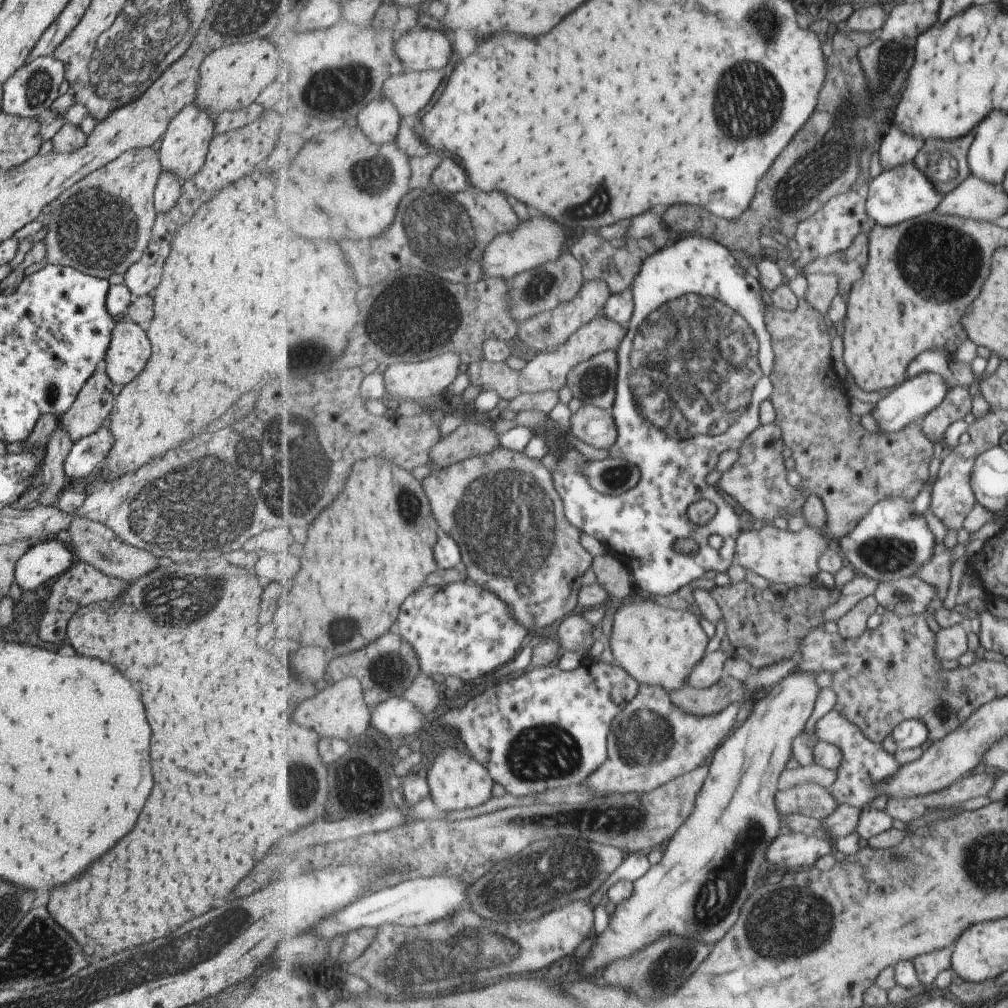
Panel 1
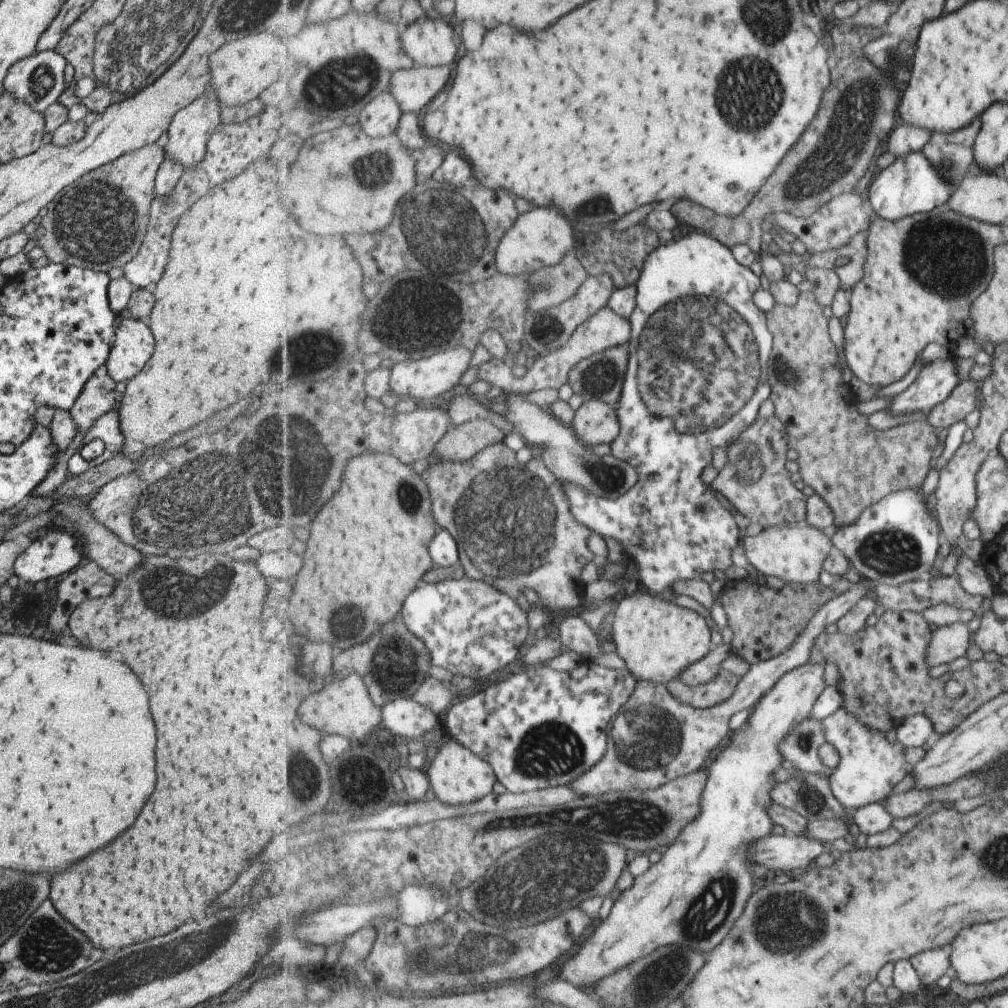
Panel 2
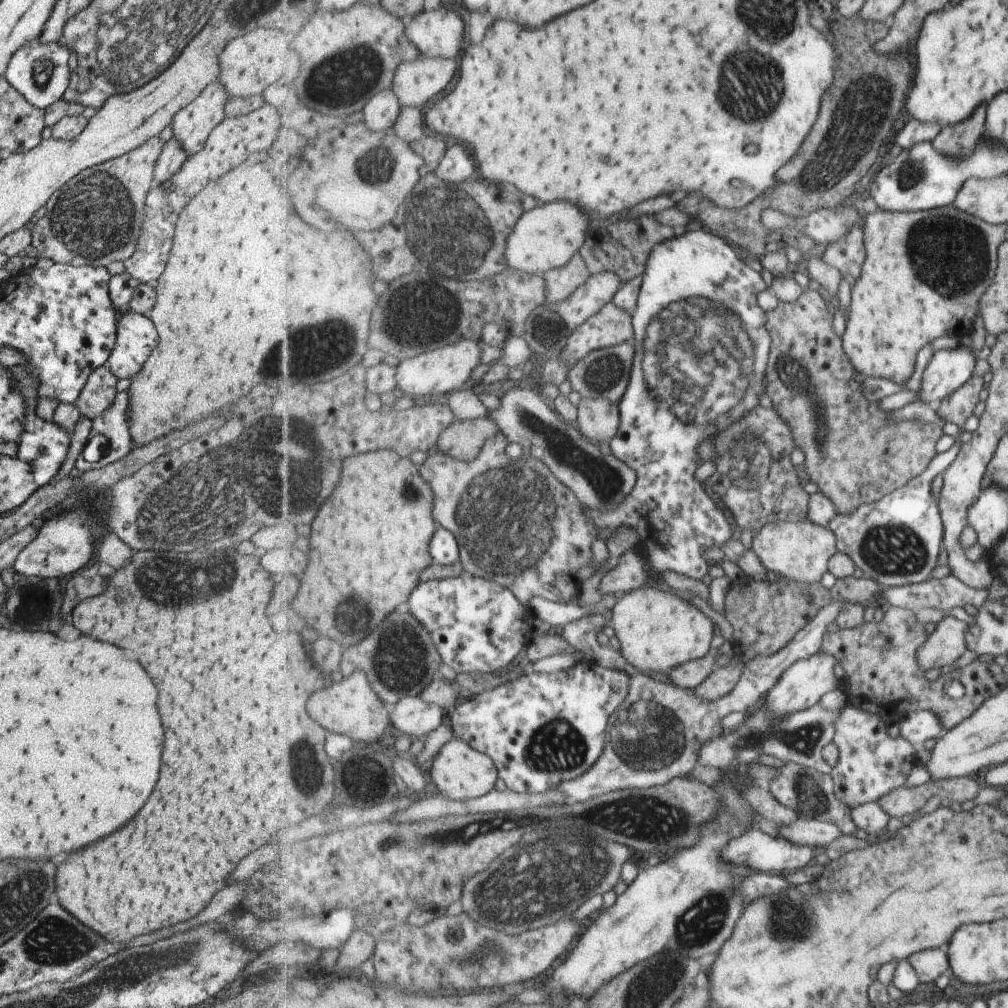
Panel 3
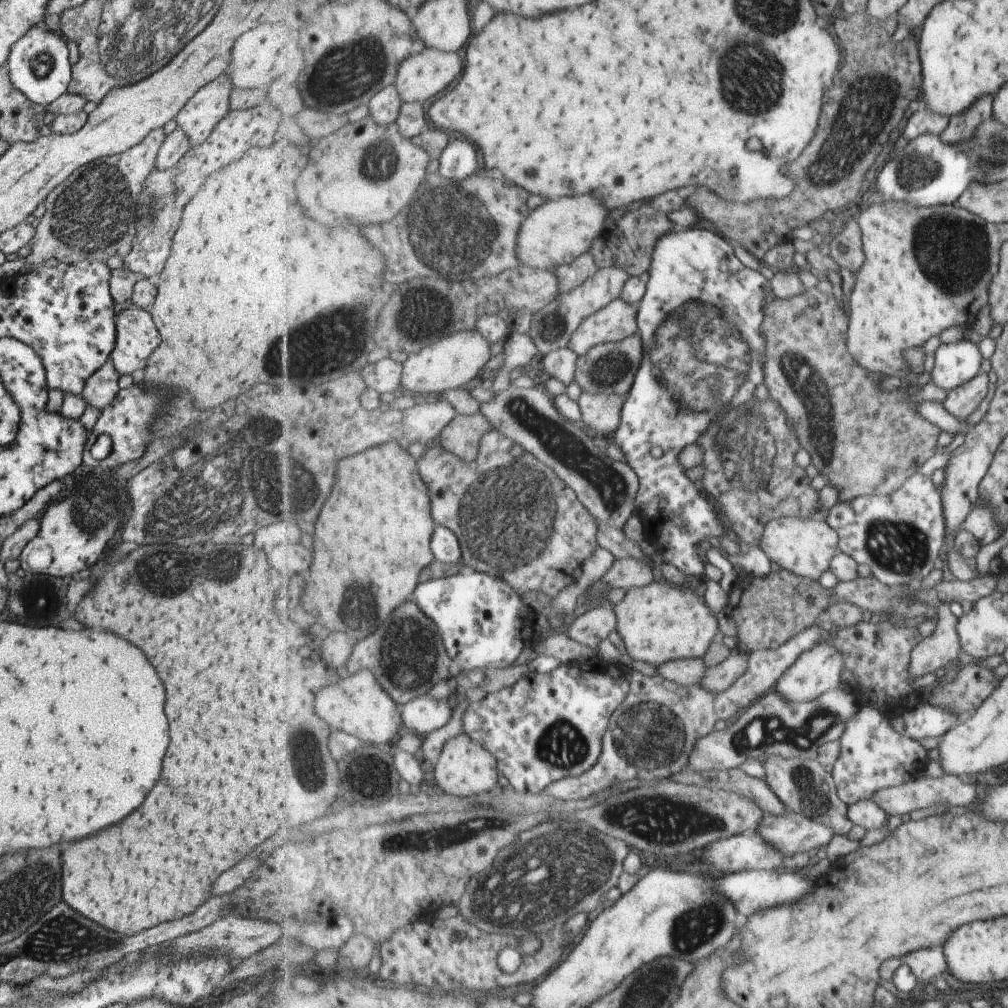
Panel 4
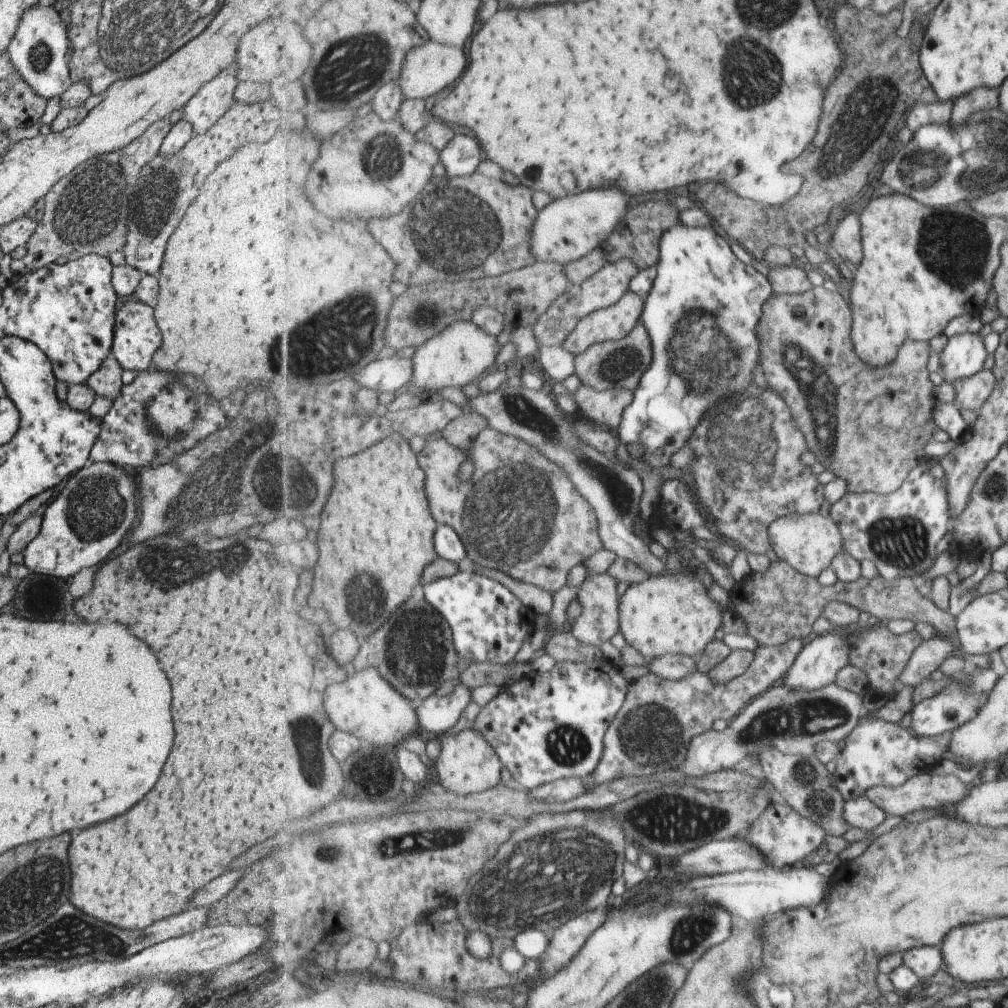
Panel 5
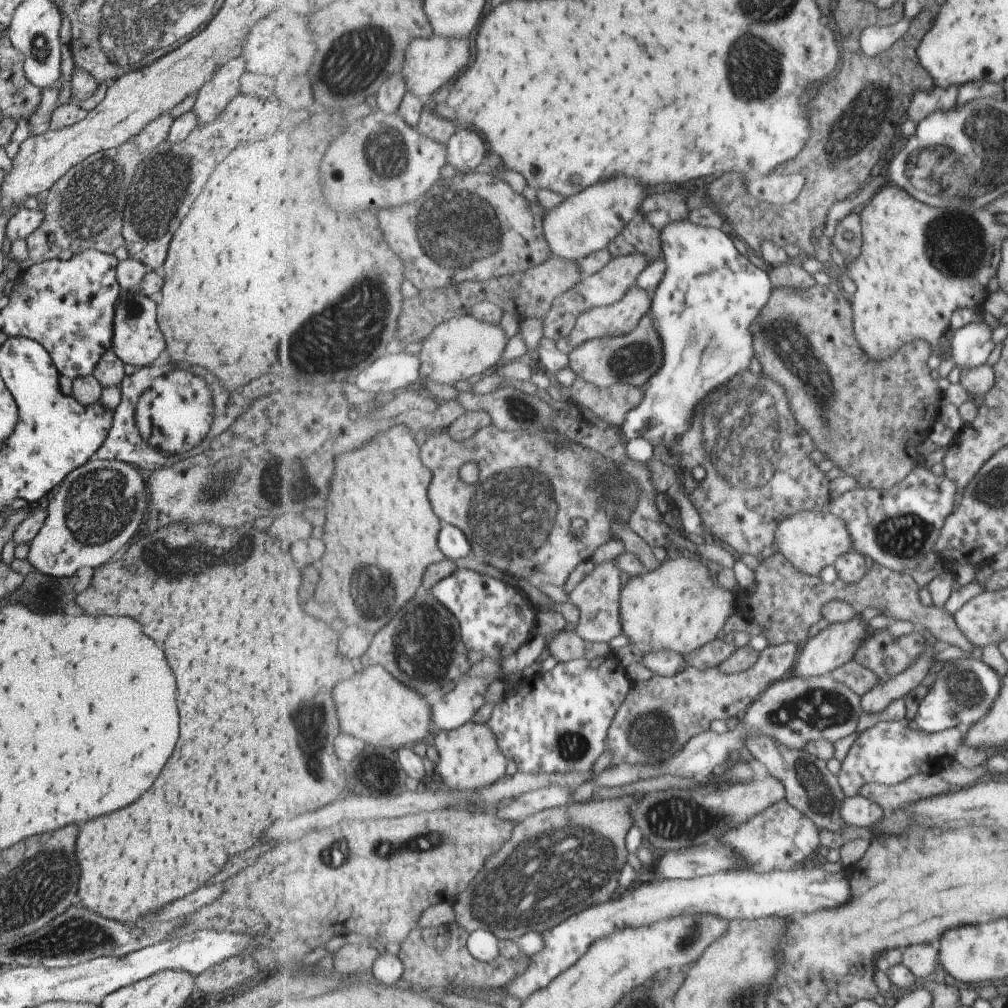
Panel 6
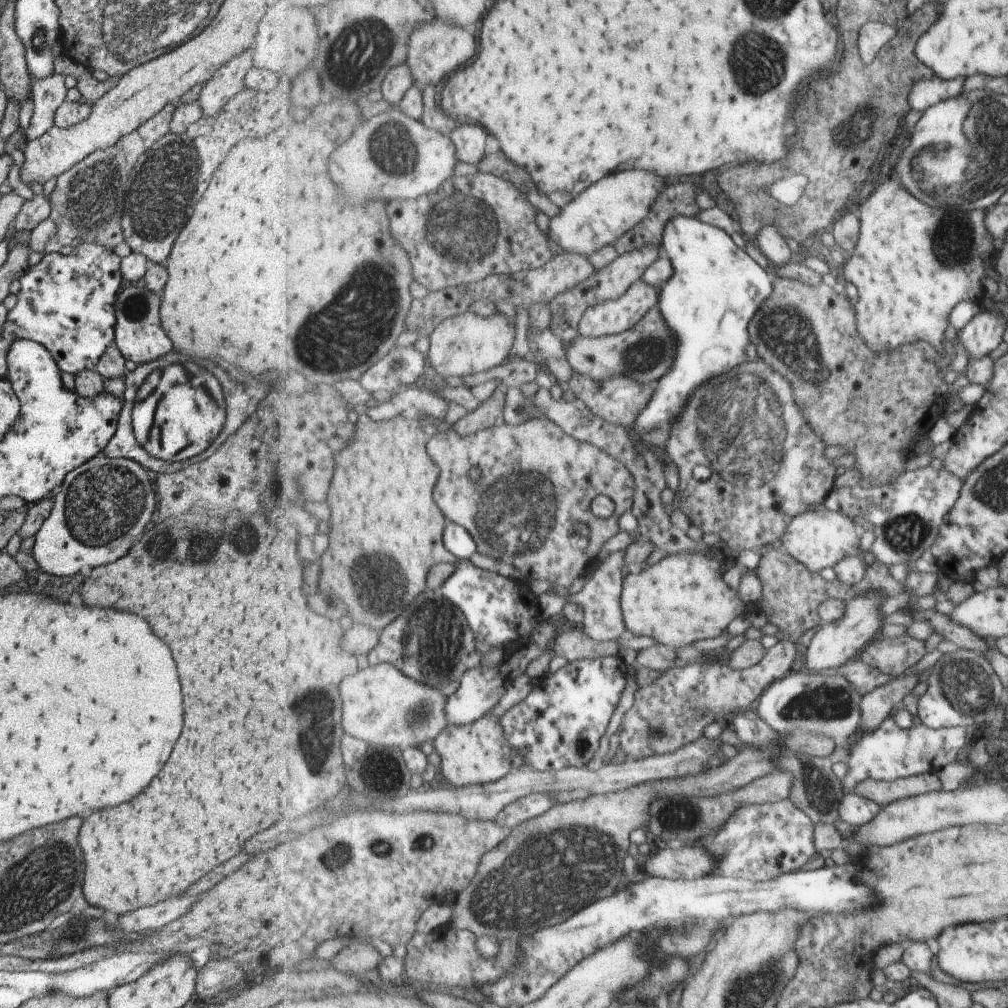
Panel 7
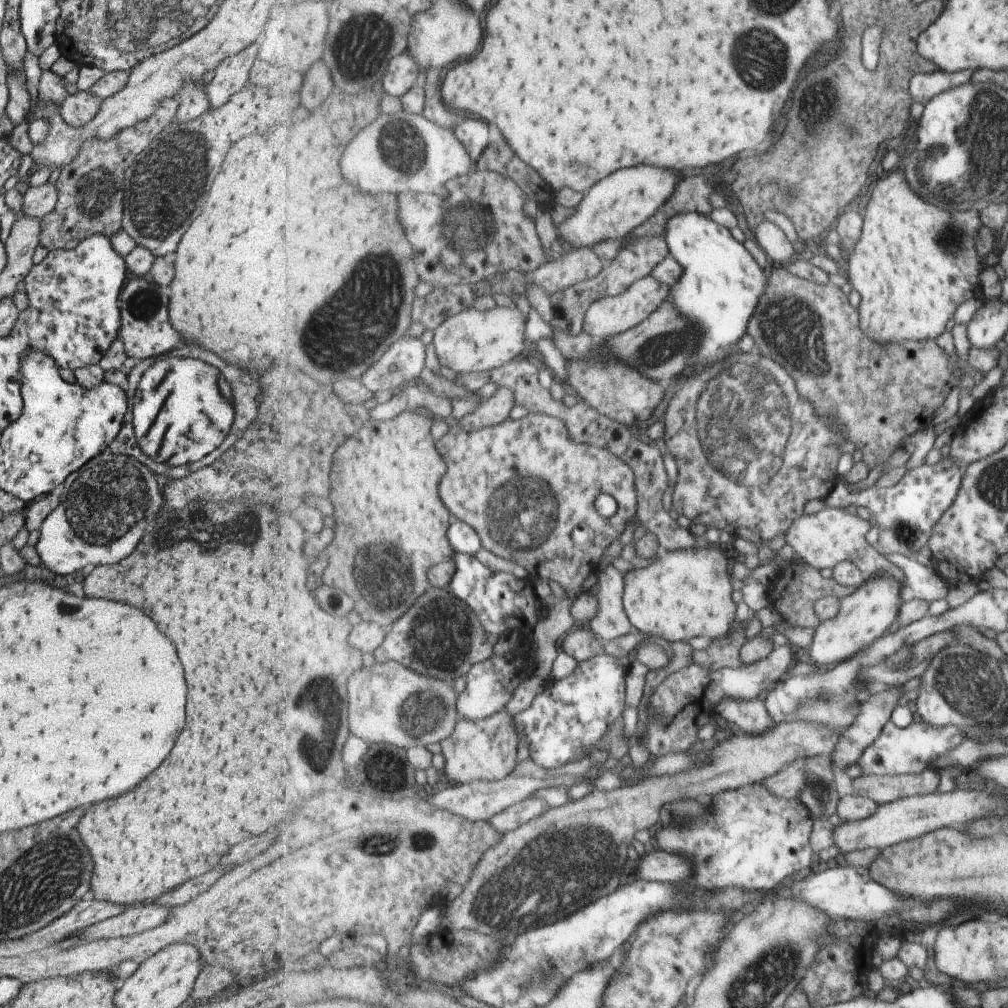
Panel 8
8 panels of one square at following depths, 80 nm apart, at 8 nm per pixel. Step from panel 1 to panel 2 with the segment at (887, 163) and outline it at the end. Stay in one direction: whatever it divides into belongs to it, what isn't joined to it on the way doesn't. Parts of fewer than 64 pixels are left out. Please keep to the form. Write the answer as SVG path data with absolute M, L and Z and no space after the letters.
M903 124L895 132L891 132L891 136L885 144L885 150L893 153L896 159L913 151L921 151L930 141L932 134L919 126Z

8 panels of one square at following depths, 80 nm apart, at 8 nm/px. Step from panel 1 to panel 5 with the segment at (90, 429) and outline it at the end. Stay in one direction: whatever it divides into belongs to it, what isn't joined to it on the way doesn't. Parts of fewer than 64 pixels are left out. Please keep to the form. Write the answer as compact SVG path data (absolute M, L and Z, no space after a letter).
M107 355L99 365L99 368L92 372L85 382L90 386L97 396L103 396L113 400L118 394L121 384L122 368L115 357Z

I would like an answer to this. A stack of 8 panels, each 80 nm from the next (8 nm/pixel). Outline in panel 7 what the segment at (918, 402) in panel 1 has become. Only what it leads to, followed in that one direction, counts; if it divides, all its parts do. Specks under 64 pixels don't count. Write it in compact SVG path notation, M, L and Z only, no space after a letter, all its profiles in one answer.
M996 307L995 310L982 308L963 328L960 328L957 337L966 348L969 359L988 355L1002 341L1006 314L1007 310L1003 307Z

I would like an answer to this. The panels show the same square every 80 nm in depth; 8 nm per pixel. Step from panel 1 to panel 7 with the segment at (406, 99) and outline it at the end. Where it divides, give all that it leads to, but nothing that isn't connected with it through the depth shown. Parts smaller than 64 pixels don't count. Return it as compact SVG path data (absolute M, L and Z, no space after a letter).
M437 16L431 22L421 21L412 34L408 48L407 63L416 80L425 86L431 83L441 87L452 72L467 64L477 54L477 38L471 32L473 30L437 19Z

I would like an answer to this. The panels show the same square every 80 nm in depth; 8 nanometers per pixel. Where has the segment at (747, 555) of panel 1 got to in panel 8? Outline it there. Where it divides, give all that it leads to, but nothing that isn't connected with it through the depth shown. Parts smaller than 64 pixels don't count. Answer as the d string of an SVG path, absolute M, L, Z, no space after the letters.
M826 505L818 513L798 518L790 526L786 540L803 562L816 569L834 569L842 562L851 561L861 568L866 576L877 574L878 571L886 571L895 576L897 580L904 580L902 570L890 563L879 552L876 545L867 542L867 534L869 534L871 527L867 518L863 518L861 514L853 515L851 512L847 512L845 507Z

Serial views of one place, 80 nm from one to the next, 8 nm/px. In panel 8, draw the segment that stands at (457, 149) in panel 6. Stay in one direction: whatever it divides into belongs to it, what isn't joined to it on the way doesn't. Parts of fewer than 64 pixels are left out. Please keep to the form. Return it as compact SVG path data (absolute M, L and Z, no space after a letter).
M467 114L455 126L456 137L469 149L474 162L489 146L489 124Z

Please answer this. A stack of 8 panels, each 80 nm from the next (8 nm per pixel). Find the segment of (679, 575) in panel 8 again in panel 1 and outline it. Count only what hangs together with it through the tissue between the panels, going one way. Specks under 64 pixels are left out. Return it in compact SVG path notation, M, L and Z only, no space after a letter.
M632 595L621 603L615 603L616 613L614 615L611 637L611 646L614 662L621 665L641 685L662 686L668 691L680 689L688 678L692 676L693 669L705 658L709 636L701 625L699 615L692 611L671 609L653 602L644 595Z

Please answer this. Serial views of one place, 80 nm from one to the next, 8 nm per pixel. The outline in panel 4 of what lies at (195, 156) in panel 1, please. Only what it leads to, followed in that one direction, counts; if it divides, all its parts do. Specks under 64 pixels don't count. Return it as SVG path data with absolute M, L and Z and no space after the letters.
M221 74L195 94L181 107L174 120L186 136L190 146L203 142L214 124L217 124L229 108L231 82L227 74Z

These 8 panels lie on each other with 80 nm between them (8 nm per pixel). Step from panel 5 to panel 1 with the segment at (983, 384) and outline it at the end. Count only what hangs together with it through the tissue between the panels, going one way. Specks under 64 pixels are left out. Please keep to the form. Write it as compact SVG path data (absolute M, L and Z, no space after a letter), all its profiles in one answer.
M954 384L945 393L945 400L941 406L932 410L921 421L923 432L933 441L944 439L946 430L952 422L962 419L969 408L971 408L971 398L967 387Z

